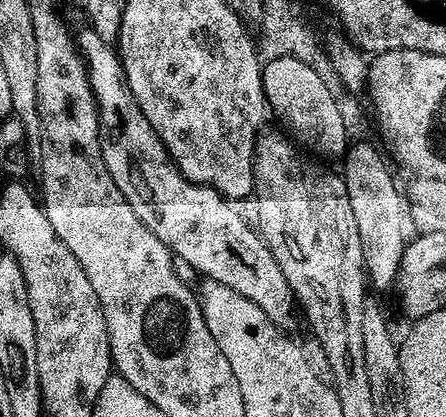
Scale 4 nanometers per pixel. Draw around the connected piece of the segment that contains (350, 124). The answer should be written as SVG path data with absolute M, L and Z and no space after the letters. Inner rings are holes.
M284 58L278 61L268 61L263 66L263 70L270 88L270 109L272 105L273 111L284 121L285 127L283 126L283 128L291 136L296 135L306 146L326 157L342 159L345 158L351 148L350 132L356 141L365 137L370 123L368 119L366 121L362 117L361 98L346 91L345 85L333 64L310 65L298 58Z

